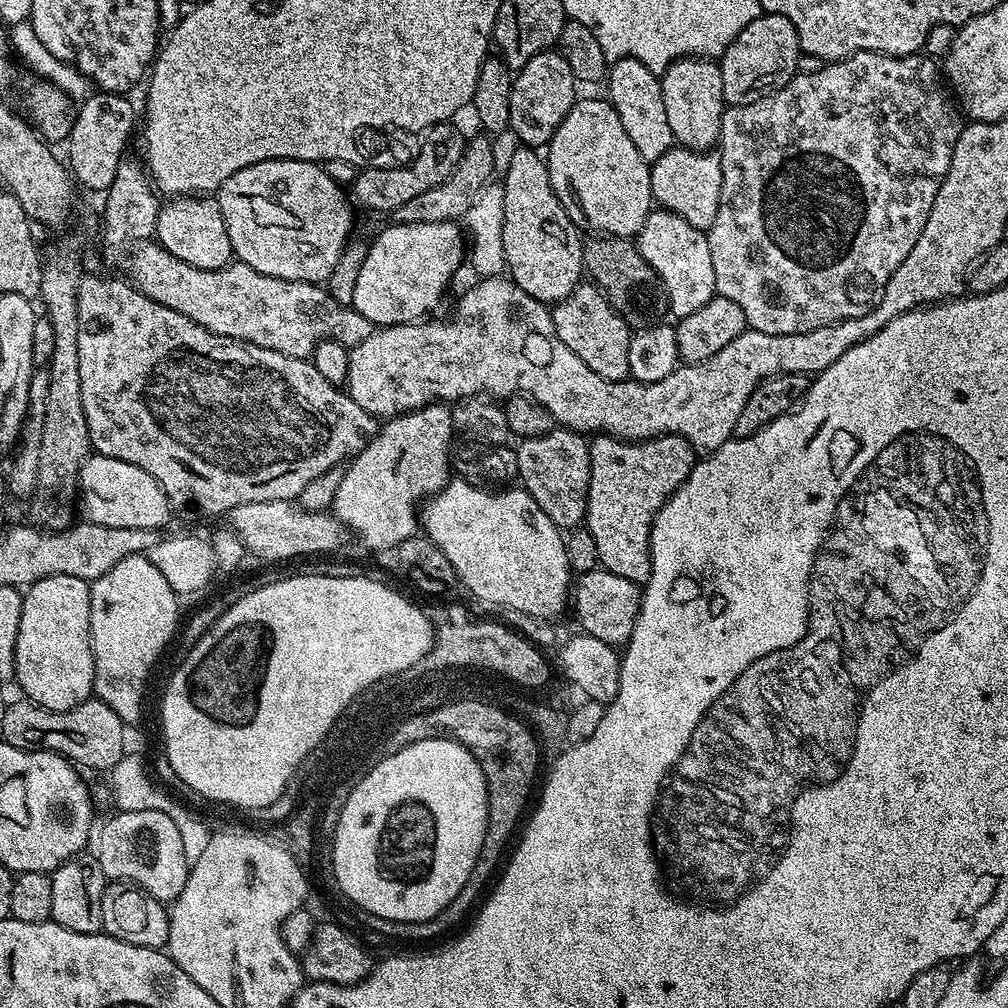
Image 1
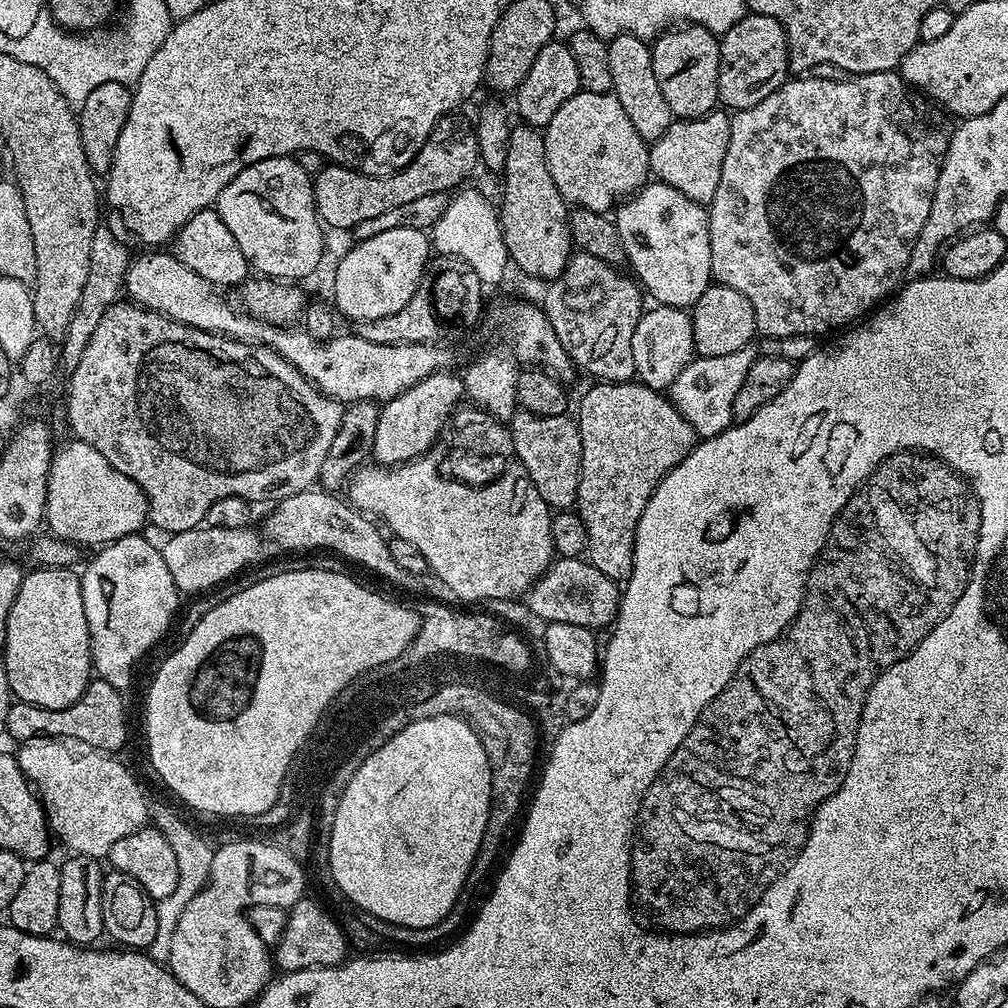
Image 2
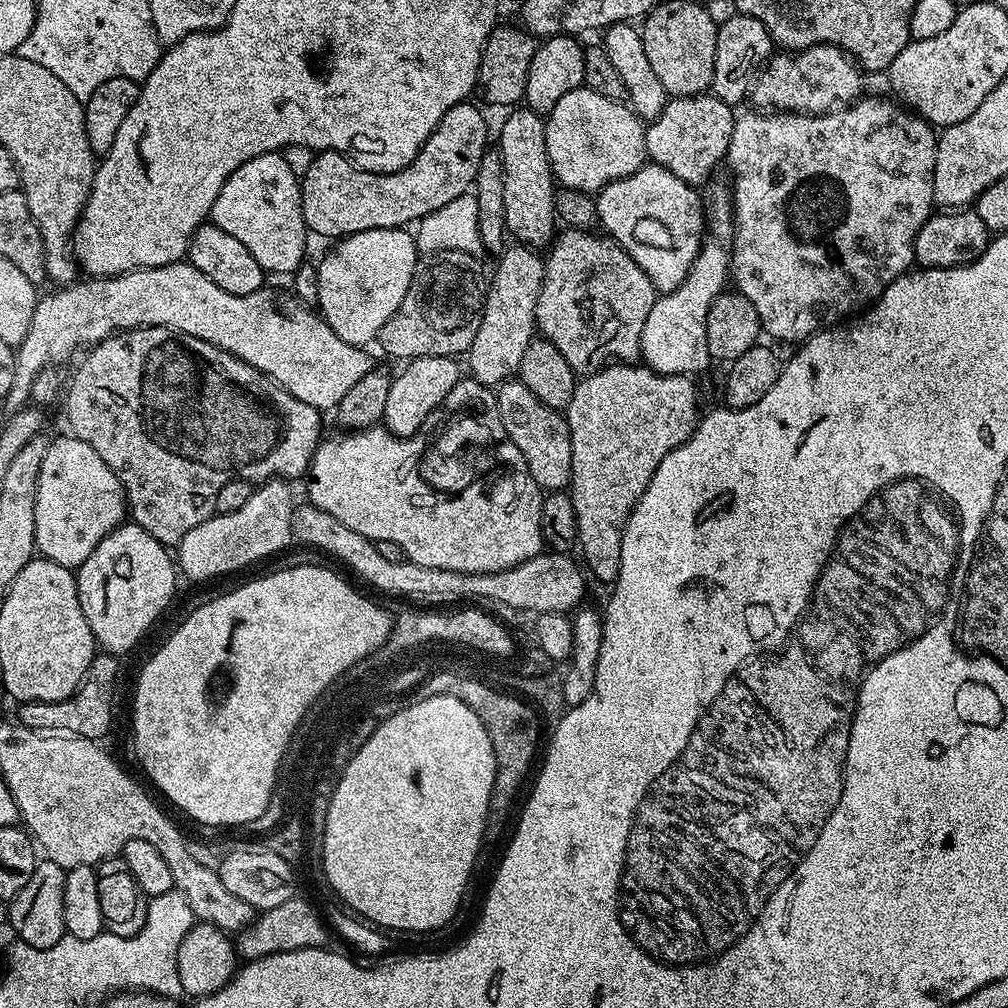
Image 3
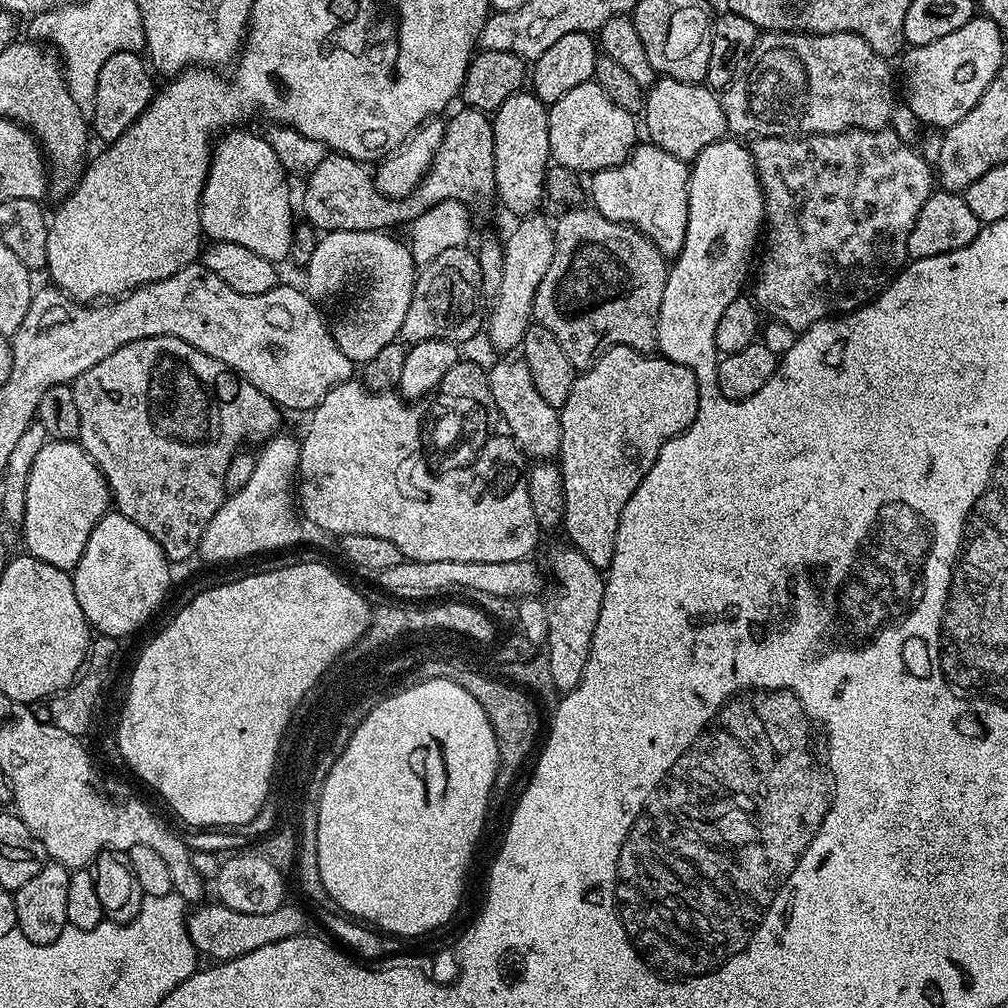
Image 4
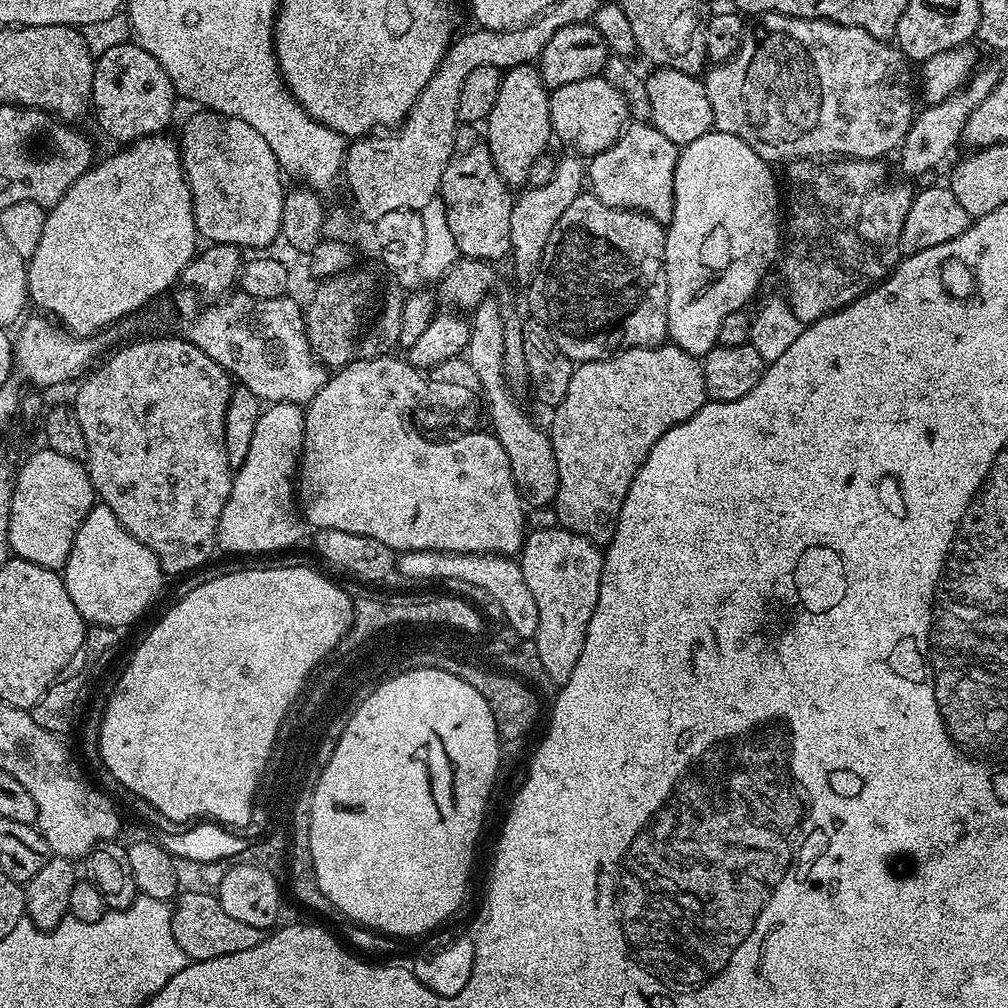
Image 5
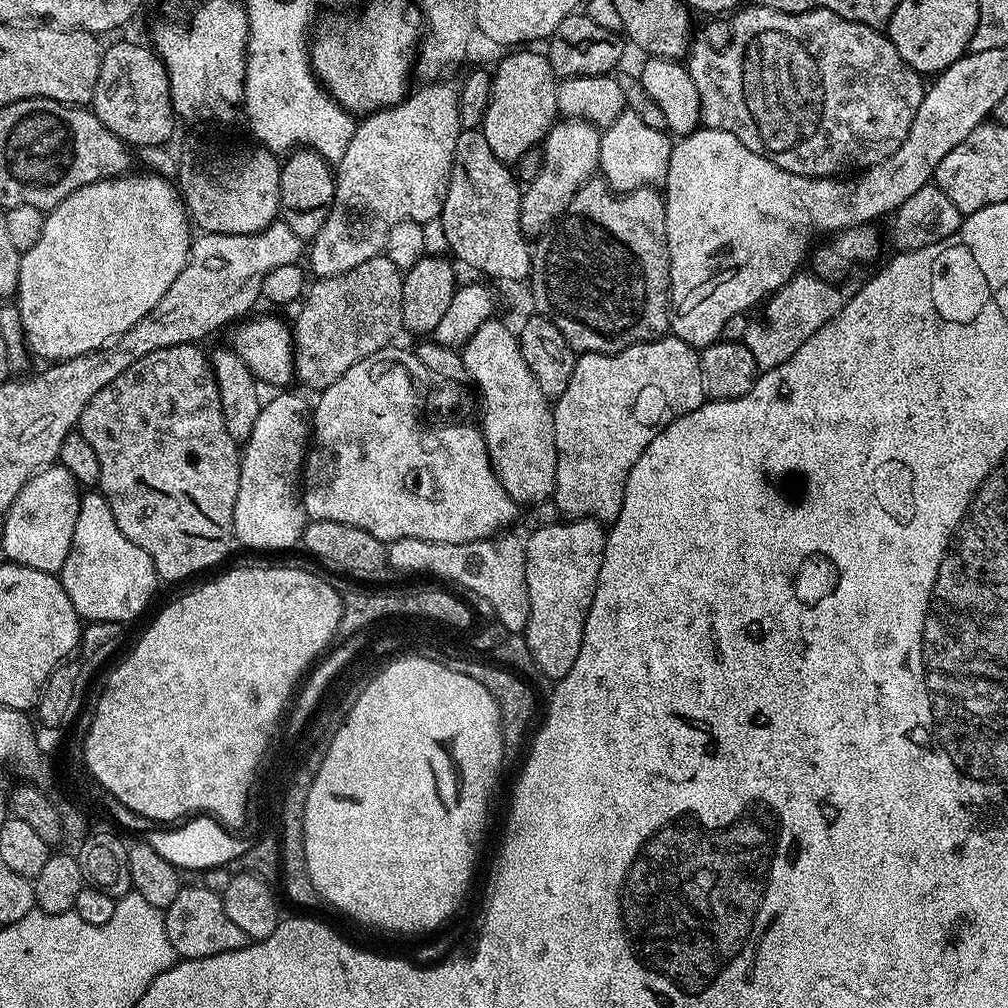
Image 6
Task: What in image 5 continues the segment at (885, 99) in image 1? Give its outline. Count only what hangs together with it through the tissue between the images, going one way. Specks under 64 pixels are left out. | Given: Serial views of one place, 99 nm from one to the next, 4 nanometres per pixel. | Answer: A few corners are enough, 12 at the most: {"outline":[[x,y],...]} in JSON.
{"outline":[[883,159],[787,165],[787,302],[801,325],[900,263],[914,192]]}

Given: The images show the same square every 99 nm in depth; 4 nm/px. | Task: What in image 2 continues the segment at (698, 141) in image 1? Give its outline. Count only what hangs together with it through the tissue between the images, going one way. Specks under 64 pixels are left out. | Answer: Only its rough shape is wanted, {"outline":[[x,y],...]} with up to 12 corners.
{"outline":[[685,23],[651,41],[675,119],[720,104],[720,42]]}

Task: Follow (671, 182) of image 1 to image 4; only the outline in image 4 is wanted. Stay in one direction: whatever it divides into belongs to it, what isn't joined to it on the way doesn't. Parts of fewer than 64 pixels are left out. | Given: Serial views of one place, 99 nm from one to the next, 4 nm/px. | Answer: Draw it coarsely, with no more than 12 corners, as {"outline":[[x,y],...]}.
{"outline":[[665,76],[647,89],[647,139],[685,162],[725,139],[721,97]]}

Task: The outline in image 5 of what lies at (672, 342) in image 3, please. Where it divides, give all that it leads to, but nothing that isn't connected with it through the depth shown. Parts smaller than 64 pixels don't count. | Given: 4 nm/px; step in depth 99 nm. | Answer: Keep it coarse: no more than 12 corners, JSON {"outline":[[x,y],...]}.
{"outline":[[742,138],[683,145],[668,335],[718,330],[782,252],[782,188]]}

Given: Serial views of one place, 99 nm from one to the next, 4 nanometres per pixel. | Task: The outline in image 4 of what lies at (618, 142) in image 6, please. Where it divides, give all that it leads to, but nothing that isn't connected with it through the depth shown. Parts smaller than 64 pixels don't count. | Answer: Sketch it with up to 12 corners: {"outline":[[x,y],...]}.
{"outline":[[637,143],[590,204],[666,258],[686,242],[685,161]]}

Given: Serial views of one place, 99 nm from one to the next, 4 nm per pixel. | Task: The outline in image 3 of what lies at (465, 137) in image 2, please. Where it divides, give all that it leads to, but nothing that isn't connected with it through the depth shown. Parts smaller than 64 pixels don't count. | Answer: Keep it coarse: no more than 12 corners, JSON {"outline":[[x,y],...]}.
{"outline":[[450,106],[406,167],[316,152],[309,233],[404,228],[475,185],[488,124]]}

